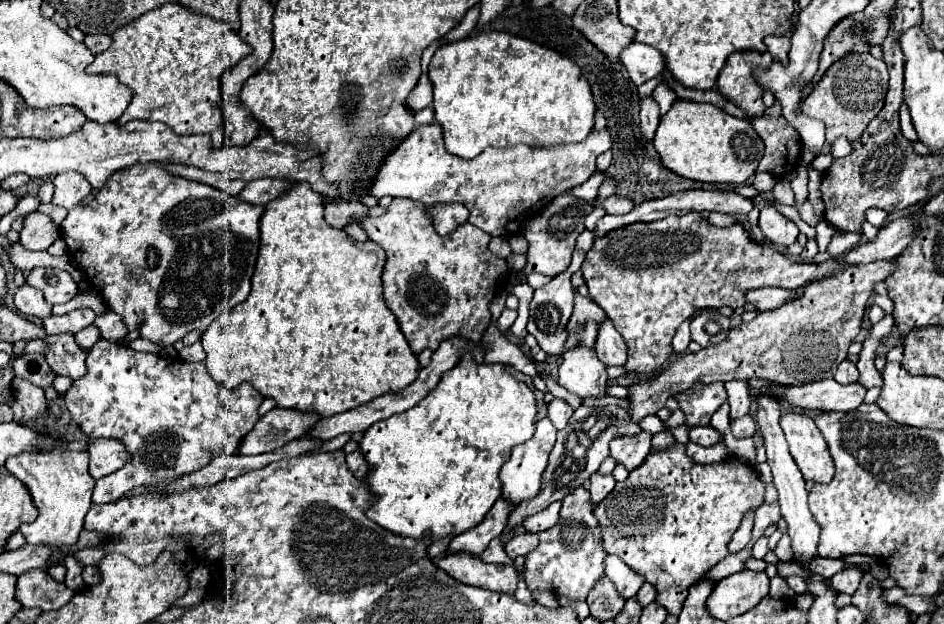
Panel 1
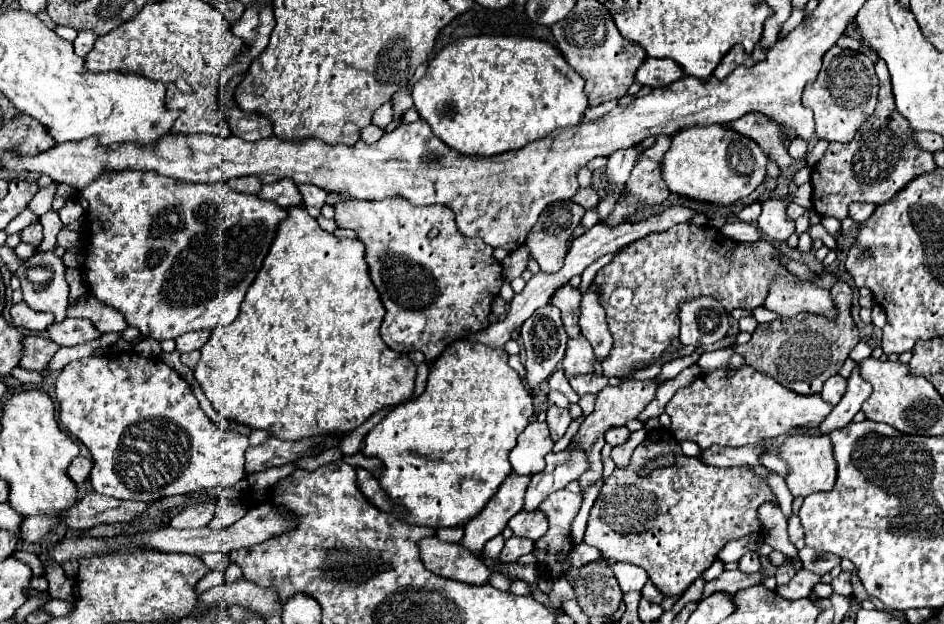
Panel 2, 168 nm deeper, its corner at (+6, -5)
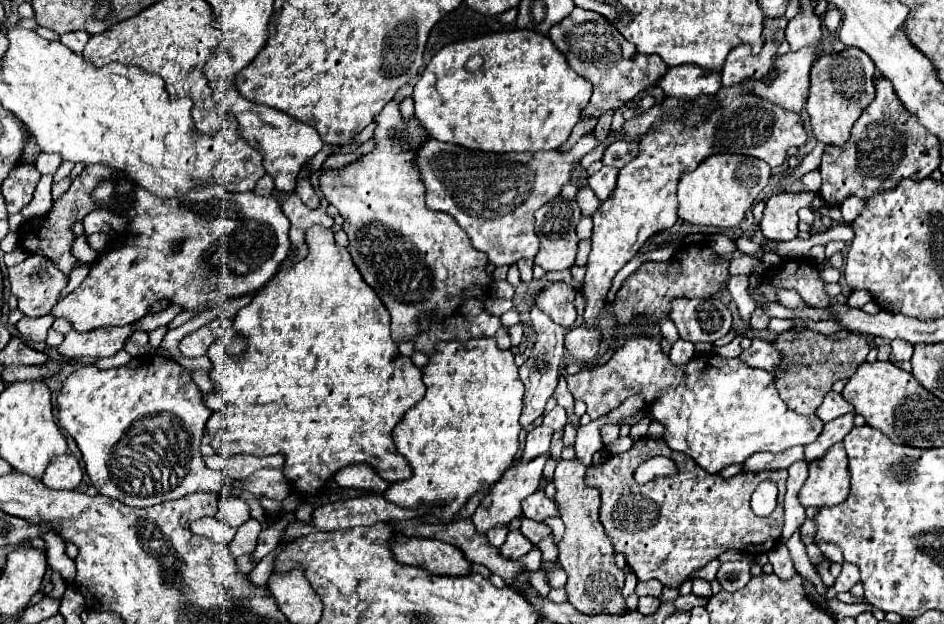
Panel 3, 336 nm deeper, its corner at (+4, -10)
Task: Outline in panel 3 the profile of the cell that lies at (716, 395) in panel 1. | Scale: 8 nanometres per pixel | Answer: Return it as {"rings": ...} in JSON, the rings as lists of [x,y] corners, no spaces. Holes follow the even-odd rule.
{"rings":[[[633,337],[629,339],[619,351],[613,353],[613,357],[601,365],[591,369],[581,369],[575,375],[567,377],[569,391],[575,399],[583,401],[587,405],[587,415],[597,419],[611,409],[619,407],[629,395],[641,393],[645,399],[645,407],[625,423],[633,425],[643,415],[661,421],[665,425],[663,439],[673,451],[681,451],[689,455],[699,467],[703,467],[709,473],[719,473],[727,465],[743,463],[749,455],[757,451],[771,451],[779,453],[795,445],[807,445],[817,439],[817,435],[823,431],[823,421],[817,415],[799,415],[797,411],[789,409],[787,403],[779,397],[773,379],[763,369],[753,369],[741,359],[723,359],[719,355],[695,355],[691,363],[687,365],[673,365],[669,357],[661,351],[661,345],[651,337]]]}

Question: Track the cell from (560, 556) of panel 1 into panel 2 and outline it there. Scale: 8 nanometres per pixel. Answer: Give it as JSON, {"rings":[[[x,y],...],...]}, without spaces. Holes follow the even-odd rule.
{"rings":[[[557,490],[539,504],[539,510],[543,514],[547,514],[547,520],[549,520],[547,534],[535,542],[535,550],[533,550],[537,556],[537,562],[539,562],[537,570],[543,578],[557,578],[557,576],[561,576],[561,572],[565,572],[569,568],[569,562],[567,562],[567,554],[571,552],[569,534],[571,534],[571,522],[577,516],[579,508],[581,508],[581,494],[575,494],[569,490]]]}

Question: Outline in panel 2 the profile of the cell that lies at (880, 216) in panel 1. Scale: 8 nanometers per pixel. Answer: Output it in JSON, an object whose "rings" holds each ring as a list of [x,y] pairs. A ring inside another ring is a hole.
{"rings":[[[853,202],[853,204],[849,204],[849,218],[853,218],[855,222],[865,222],[871,214],[873,214],[873,204],[857,204],[857,202]]]}

